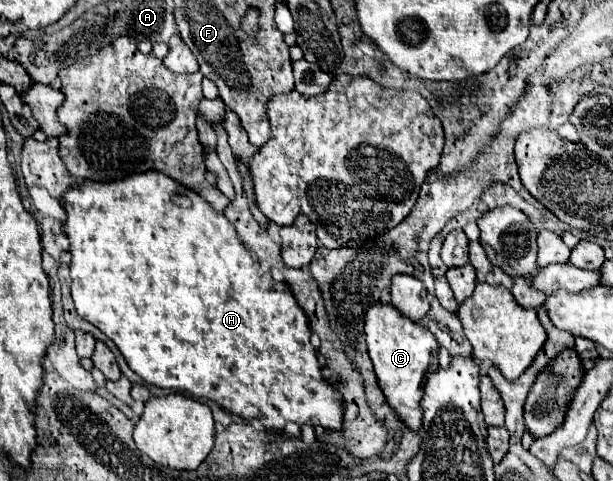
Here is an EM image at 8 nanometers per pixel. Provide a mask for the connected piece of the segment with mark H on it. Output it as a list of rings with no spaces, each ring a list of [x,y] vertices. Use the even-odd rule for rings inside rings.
[[[142,172],[142,174],[132,174],[124,180],[114,180],[114,182],[84,182],[80,186],[70,188],[64,194],[64,208],[68,212],[66,220],[66,234],[70,238],[70,276],[72,276],[72,300],[78,310],[78,314],[98,326],[122,352],[126,358],[128,366],[148,384],[168,388],[174,392],[182,392],[194,398],[204,398],[204,400],[214,400],[220,408],[226,412],[240,416],[244,420],[260,420],[260,424],[268,430],[282,432],[288,422],[298,424],[300,428],[304,424],[318,426],[324,430],[342,430],[344,424],[344,400],[338,388],[330,384],[328,378],[324,378],[322,370],[324,366],[318,360],[318,352],[310,344],[310,328],[308,328],[308,318],[304,310],[298,306],[294,294],[290,292],[286,282],[276,282],[270,272],[260,272],[260,262],[252,258],[252,254],[244,248],[244,244],[238,240],[234,226],[230,220],[226,220],[224,214],[214,212],[206,200],[202,200],[196,192],[190,192],[182,188],[178,182],[170,180],[166,174],[160,172]],[[176,192],[184,192],[190,200],[190,208],[180,208],[178,204],[172,202],[172,196]]]

